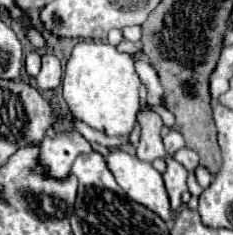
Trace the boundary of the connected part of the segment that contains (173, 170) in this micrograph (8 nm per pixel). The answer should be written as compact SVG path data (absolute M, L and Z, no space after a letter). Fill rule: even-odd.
M170 155L164 161L166 161L166 171L162 173L162 177L166 183L166 191L170 195L170 205L172 205L172 209L176 209L176 207L180 207L180 195L186 191L188 171Z

